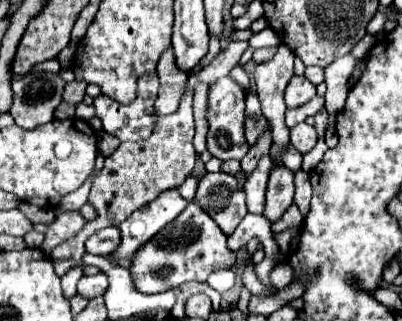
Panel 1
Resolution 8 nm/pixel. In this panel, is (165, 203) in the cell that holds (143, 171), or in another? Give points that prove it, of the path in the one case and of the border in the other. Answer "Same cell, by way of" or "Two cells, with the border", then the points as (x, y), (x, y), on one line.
Two cells, with the border (118, 226), (122, 225), (123, 221), (128, 219), (137, 209), (150, 203), (161, 193), (167, 191), (167, 189), (179, 188)

